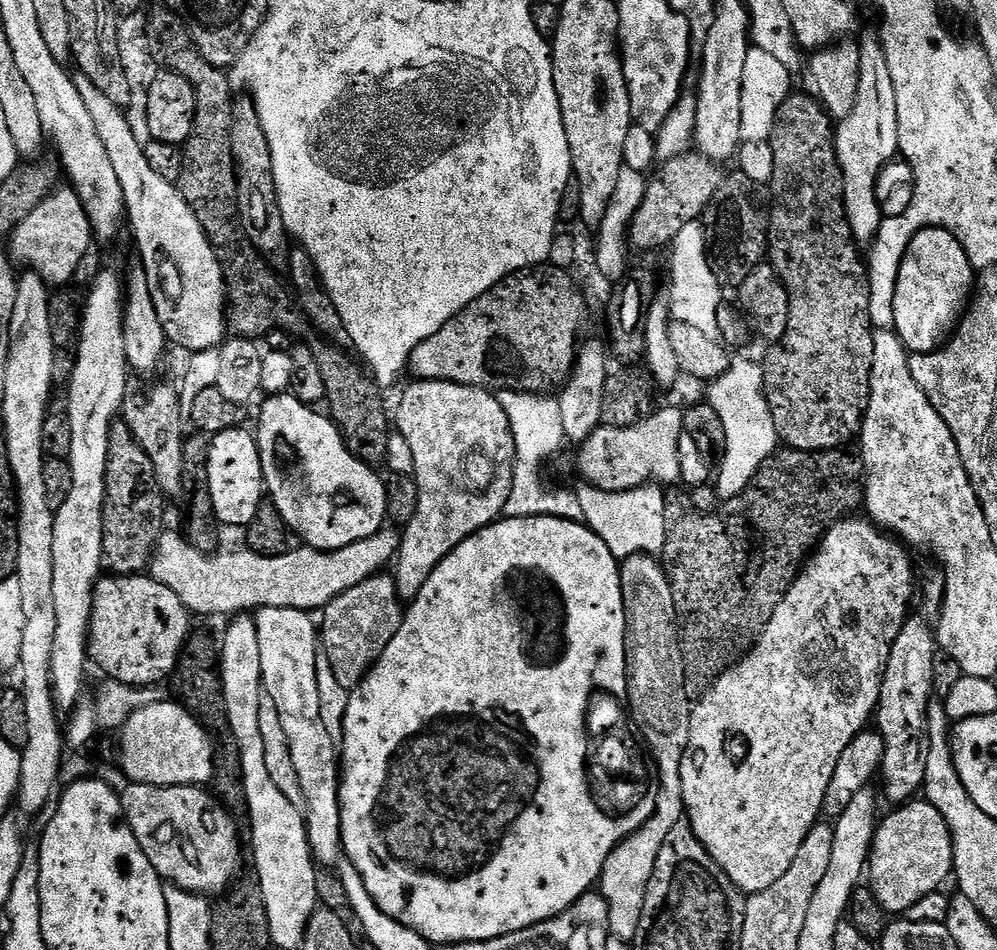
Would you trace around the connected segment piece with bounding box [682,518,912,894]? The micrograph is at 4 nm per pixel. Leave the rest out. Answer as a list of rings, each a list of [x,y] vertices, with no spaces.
[[[845,518],[828,529],[818,545],[818,551],[807,561],[797,579],[793,580],[782,602],[778,602],[764,632],[756,640],[756,645],[741,656],[739,662],[720,674],[711,688],[695,701],[692,710],[690,738],[682,758],[682,794],[686,819],[698,842],[706,846],[710,858],[722,866],[730,882],[734,882],[734,886],[745,894],[761,892],[774,886],[774,882],[778,882],[778,878],[790,870],[790,862],[794,862],[806,834],[821,819],[826,786],[830,786],[830,778],[834,778],[834,766],[838,766],[842,750],[846,750],[852,739],[869,727],[880,700],[880,677],[886,670],[892,643],[894,638],[898,638],[910,615],[908,603],[912,600],[912,560],[908,557],[909,549],[899,539],[893,538],[867,519],[852,519],[856,518]]]

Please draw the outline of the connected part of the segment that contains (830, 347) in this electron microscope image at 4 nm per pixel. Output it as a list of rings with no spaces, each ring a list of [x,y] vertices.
[[[789,94],[778,106],[778,114],[774,118],[771,145],[774,156],[774,170],[770,181],[770,203],[772,217],[768,220],[768,254],[772,269],[782,278],[790,298],[790,318],[786,326],[786,334],[767,350],[768,357],[762,360],[764,370],[764,397],[768,400],[768,409],[776,427],[777,437],[787,447],[797,448],[803,452],[829,452],[835,448],[843,449],[848,443],[855,441],[864,425],[864,416],[868,413],[868,399],[872,393],[872,367],[874,366],[874,338],[876,332],[870,318],[870,282],[868,281],[868,265],[860,260],[860,248],[855,236],[850,230],[848,215],[844,209],[844,175],[836,153],[836,129],[834,121],[828,115],[823,104],[815,95],[796,96]]]

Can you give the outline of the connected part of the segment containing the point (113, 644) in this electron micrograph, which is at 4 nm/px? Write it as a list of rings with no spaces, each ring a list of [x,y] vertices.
[[[111,574],[101,575],[100,579],[96,581],[96,588],[92,592],[92,617],[88,623],[88,658],[94,665],[97,664],[102,671],[105,672],[109,681],[116,681],[122,684],[129,684],[133,686],[156,686],[159,685],[159,680],[164,680],[173,675],[180,663],[180,656],[184,650],[184,645],[190,639],[190,631],[188,627],[191,626],[193,617],[190,615],[188,608],[182,602],[182,598],[178,598],[178,594],[174,594],[174,590],[170,590],[170,586],[162,586],[162,582],[153,580],[151,575],[141,574],[139,576],[113,576]]]

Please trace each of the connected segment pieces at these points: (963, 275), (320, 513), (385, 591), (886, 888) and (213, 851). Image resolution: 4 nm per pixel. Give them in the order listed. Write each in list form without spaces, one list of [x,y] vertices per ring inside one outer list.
[[[924,228],[917,236],[912,239],[910,246],[906,250],[906,254],[902,258],[900,263],[900,269],[898,270],[898,282],[896,283],[896,289],[894,290],[894,322],[896,327],[894,329],[900,341],[904,343],[905,348],[912,354],[927,354],[929,352],[935,352],[951,337],[954,329],[957,327],[958,321],[963,317],[965,309],[969,305],[970,297],[974,292],[974,269],[972,264],[968,260],[968,255],[964,247],[960,245],[960,239],[957,238],[952,232],[948,232],[945,228]]]
[[[272,394],[267,397],[268,401],[260,408],[260,425],[254,428],[256,444],[260,448],[260,461],[262,462],[262,470],[264,471],[264,486],[270,502],[278,510],[278,514],[282,514],[284,523],[288,525],[293,533],[296,532],[301,536],[303,543],[310,548],[317,548],[320,552],[333,552],[334,550],[342,550],[342,546],[350,546],[354,542],[362,542],[366,538],[370,538],[374,534],[378,534],[385,527],[384,520],[389,519],[388,501],[390,499],[390,488],[387,483],[380,481],[380,476],[375,467],[371,464],[365,464],[363,460],[353,454],[351,450],[344,444],[344,438],[340,435],[340,429],[332,423],[331,419],[323,411],[313,410],[309,405],[303,404],[298,398],[294,398],[290,394]]]
[[[377,574],[366,578],[366,582],[358,582],[358,586],[350,586],[338,598],[334,598],[322,609],[322,652],[330,658],[330,670],[334,670],[334,678],[338,678],[339,684],[346,689],[354,689],[364,680],[369,668],[376,663],[377,658],[390,646],[394,634],[405,627],[406,608],[398,594],[398,586],[395,579],[388,574]]]
[[[923,798],[913,799],[899,805],[897,812],[890,813],[879,821],[872,842],[872,853],[869,856],[868,882],[872,893],[878,898],[885,912],[903,914],[914,906],[914,902],[922,902],[932,892],[941,891],[945,886],[944,879],[953,875],[952,867],[952,835],[946,826],[946,818],[934,810],[934,806]]]
[[[131,782],[126,786],[120,792],[125,824],[161,879],[186,892],[195,892],[196,895],[225,893],[235,881],[234,876],[240,868],[240,838],[233,813],[213,793],[210,795],[198,786],[158,787]]]

